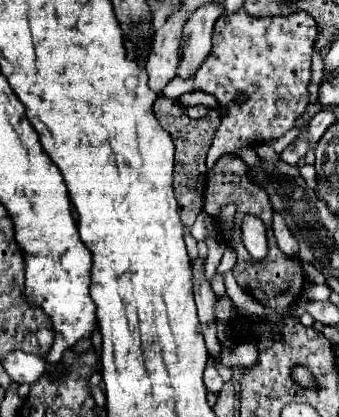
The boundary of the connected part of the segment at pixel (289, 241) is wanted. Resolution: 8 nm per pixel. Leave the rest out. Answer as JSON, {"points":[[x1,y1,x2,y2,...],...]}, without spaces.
{"points":[[274,214,274,234,276,234,278,246,282,252,286,252,288,256,298,256,298,242,292,236,292,232,288,230,288,226,280,214]]}

